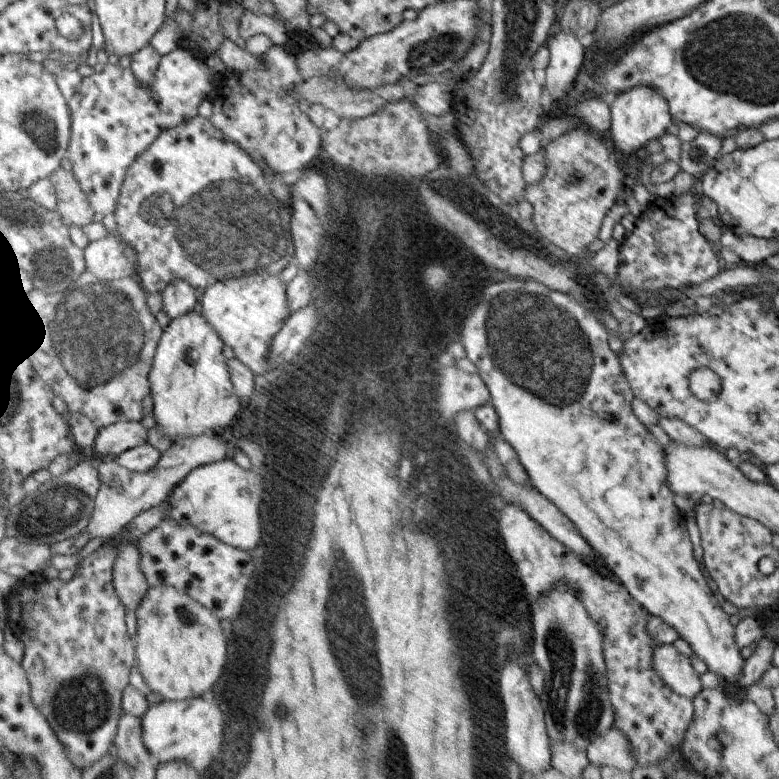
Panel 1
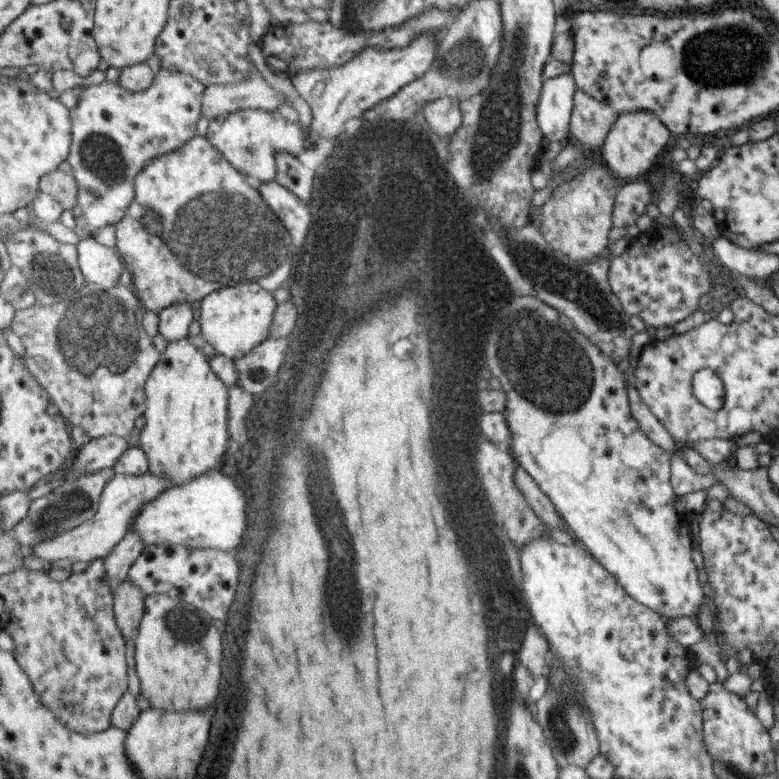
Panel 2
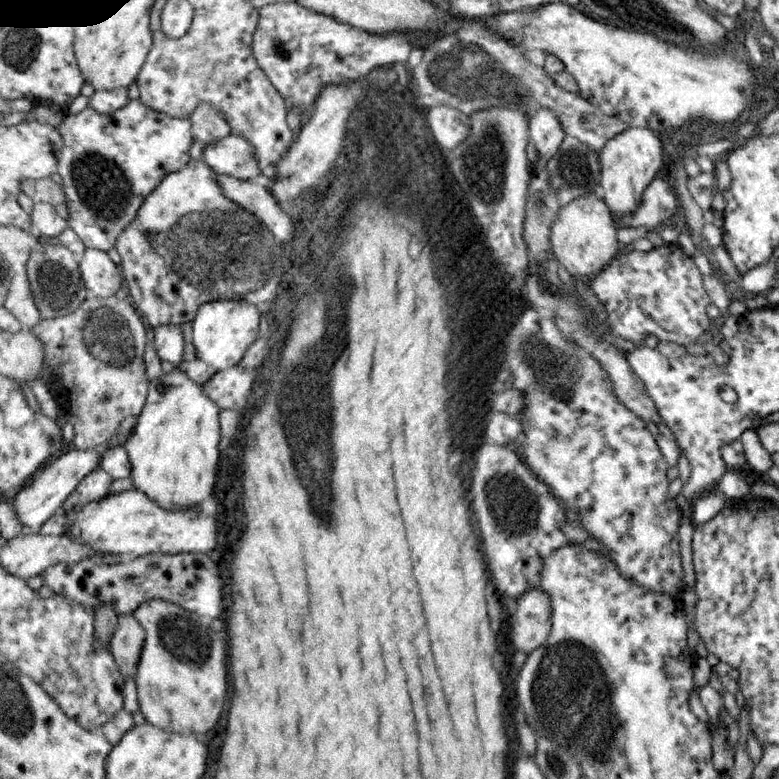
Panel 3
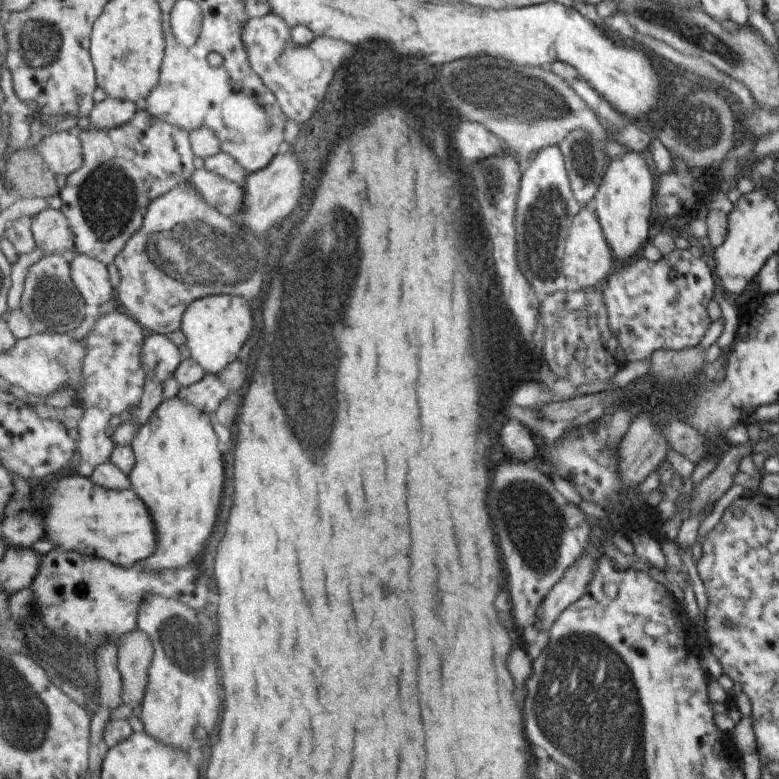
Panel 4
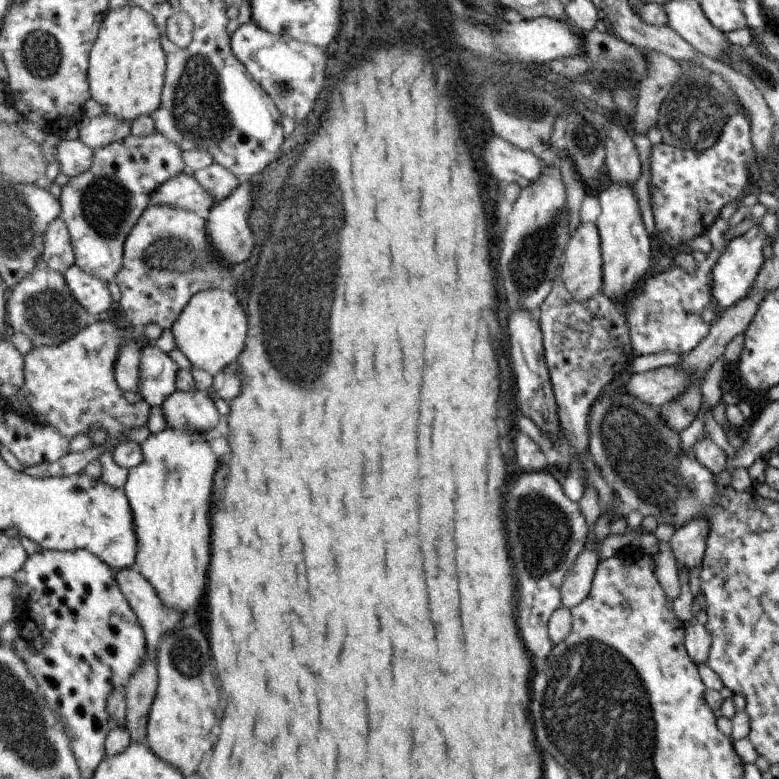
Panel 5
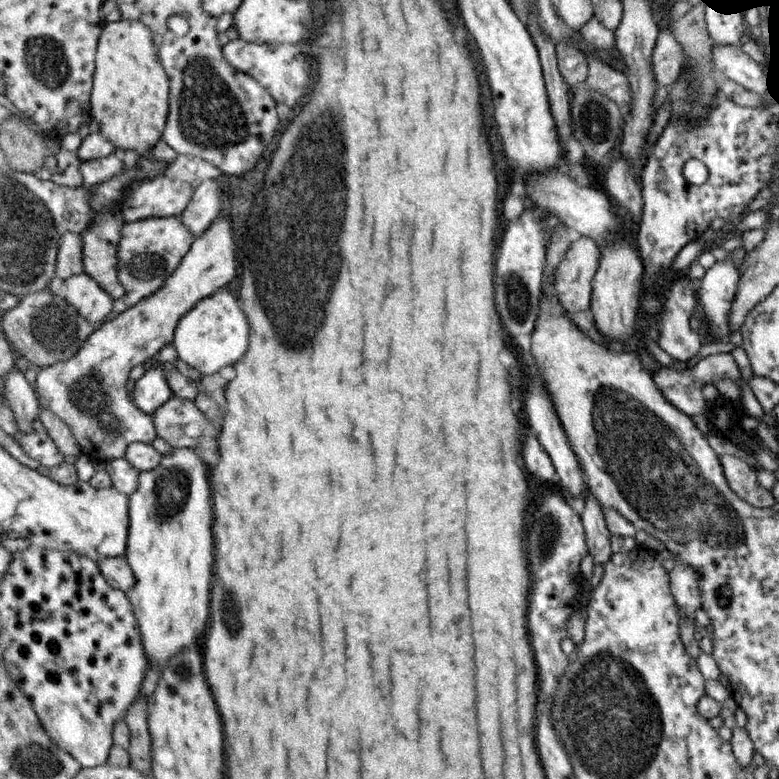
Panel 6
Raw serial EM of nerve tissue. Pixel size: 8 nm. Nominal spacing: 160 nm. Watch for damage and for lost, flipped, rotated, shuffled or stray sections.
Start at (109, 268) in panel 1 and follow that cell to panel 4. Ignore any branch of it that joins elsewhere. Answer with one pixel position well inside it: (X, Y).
(92, 277)

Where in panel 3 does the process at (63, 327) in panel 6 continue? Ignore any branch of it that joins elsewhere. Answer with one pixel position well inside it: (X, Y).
(57, 283)

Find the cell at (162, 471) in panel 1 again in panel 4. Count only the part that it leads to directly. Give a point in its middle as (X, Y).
(16, 571)

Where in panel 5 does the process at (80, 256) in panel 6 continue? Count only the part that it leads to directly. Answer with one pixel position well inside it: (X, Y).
(60, 254)

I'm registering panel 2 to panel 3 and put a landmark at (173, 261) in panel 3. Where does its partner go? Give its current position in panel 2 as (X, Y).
(172, 257)

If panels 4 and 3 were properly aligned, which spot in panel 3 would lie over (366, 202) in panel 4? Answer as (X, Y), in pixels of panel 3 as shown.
(364, 203)

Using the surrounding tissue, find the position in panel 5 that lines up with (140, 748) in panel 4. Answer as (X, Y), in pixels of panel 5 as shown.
(140, 748)

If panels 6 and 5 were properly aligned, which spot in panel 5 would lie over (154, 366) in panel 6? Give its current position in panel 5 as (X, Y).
(152, 366)

